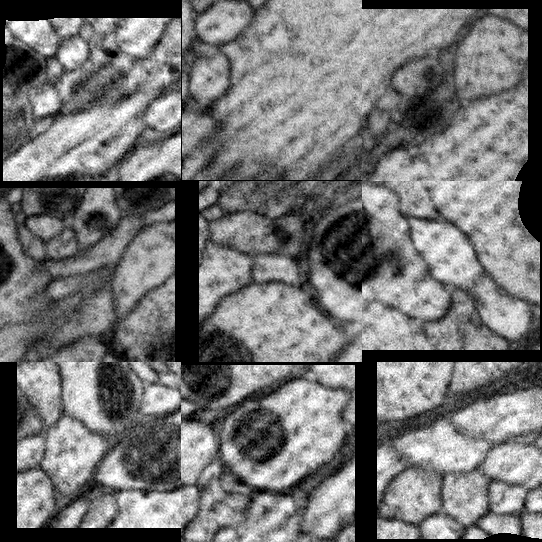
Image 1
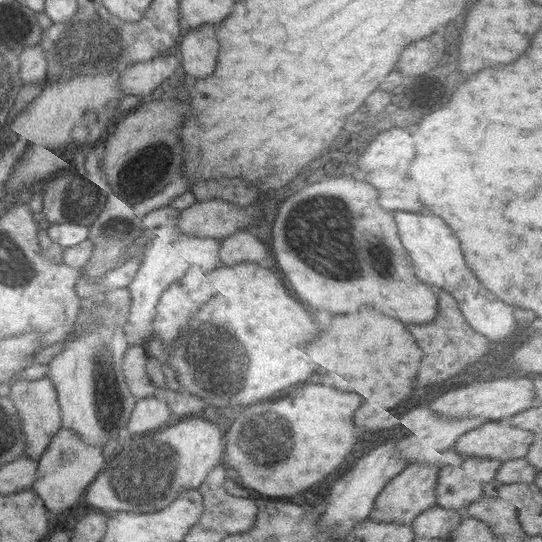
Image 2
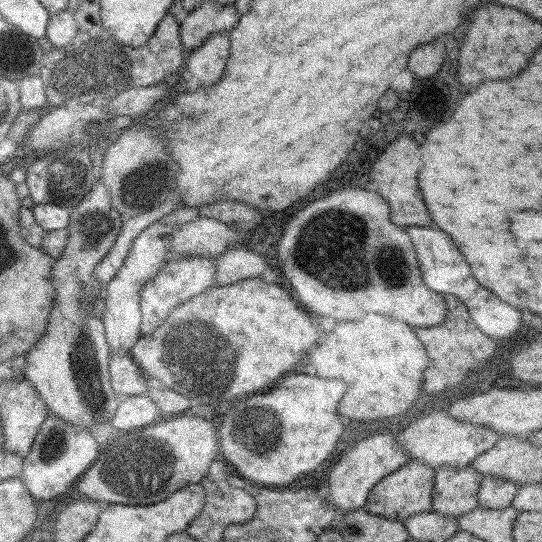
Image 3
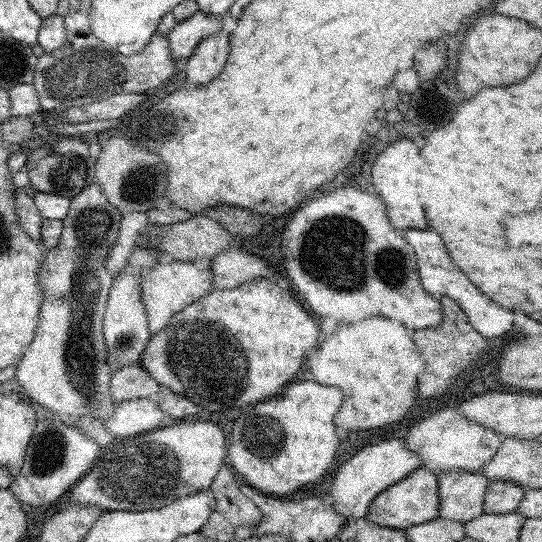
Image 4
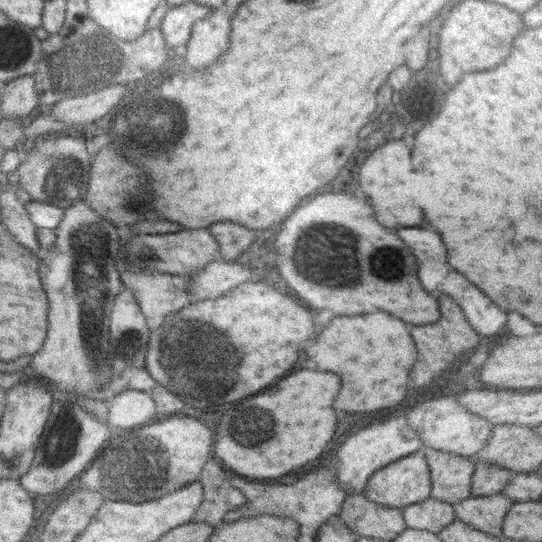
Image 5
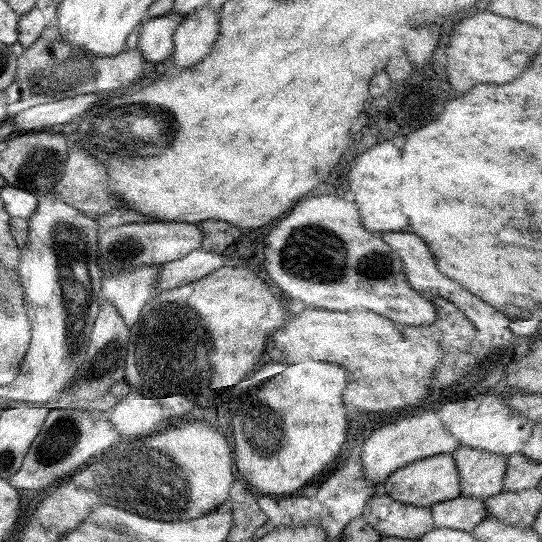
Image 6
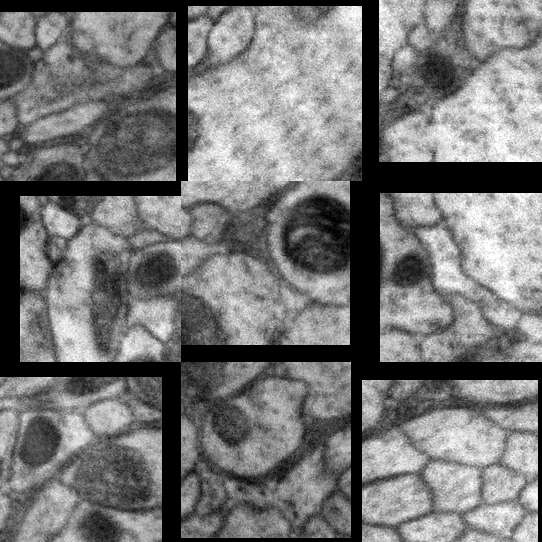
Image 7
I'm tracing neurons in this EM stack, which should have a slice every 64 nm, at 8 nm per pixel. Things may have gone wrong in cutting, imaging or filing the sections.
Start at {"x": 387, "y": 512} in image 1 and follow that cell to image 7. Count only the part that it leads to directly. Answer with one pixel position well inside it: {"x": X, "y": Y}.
{"x": 392, "y": 501}

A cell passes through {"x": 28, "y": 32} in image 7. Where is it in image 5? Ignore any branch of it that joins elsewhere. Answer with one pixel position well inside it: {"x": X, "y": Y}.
{"x": 17, "y": 1}

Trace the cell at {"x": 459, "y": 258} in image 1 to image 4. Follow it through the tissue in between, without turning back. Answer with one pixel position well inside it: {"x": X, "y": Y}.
{"x": 437, "y": 275}

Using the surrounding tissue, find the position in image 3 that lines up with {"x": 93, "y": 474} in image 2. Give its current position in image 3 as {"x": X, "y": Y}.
{"x": 85, "y": 466}

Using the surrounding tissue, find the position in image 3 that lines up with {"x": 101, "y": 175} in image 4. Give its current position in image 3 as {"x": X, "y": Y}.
{"x": 101, "y": 182}

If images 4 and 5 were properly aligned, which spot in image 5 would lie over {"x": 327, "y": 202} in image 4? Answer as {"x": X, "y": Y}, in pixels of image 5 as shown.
{"x": 317, "y": 209}

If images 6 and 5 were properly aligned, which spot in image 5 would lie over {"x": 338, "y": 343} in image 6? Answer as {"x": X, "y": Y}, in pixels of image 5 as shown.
{"x": 358, "y": 348}

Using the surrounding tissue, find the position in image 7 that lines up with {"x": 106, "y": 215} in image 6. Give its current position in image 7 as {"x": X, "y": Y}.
{"x": 140, "y": 234}

